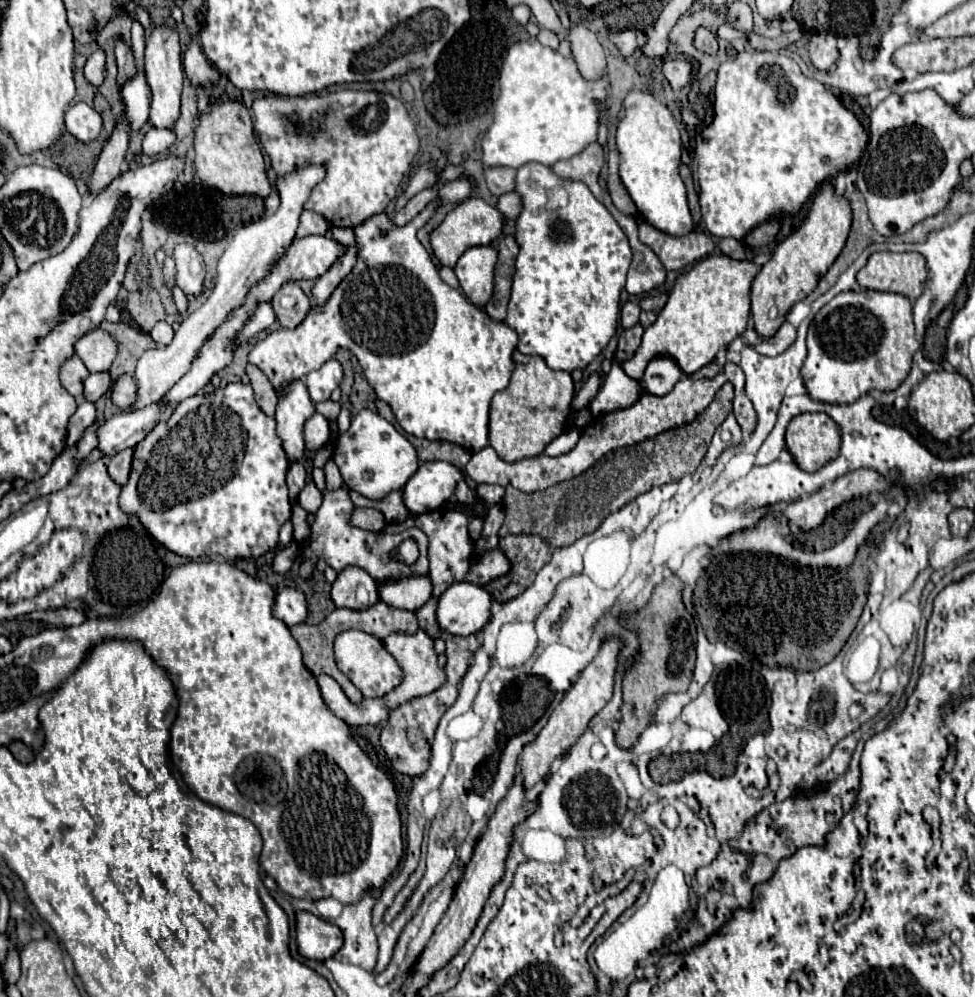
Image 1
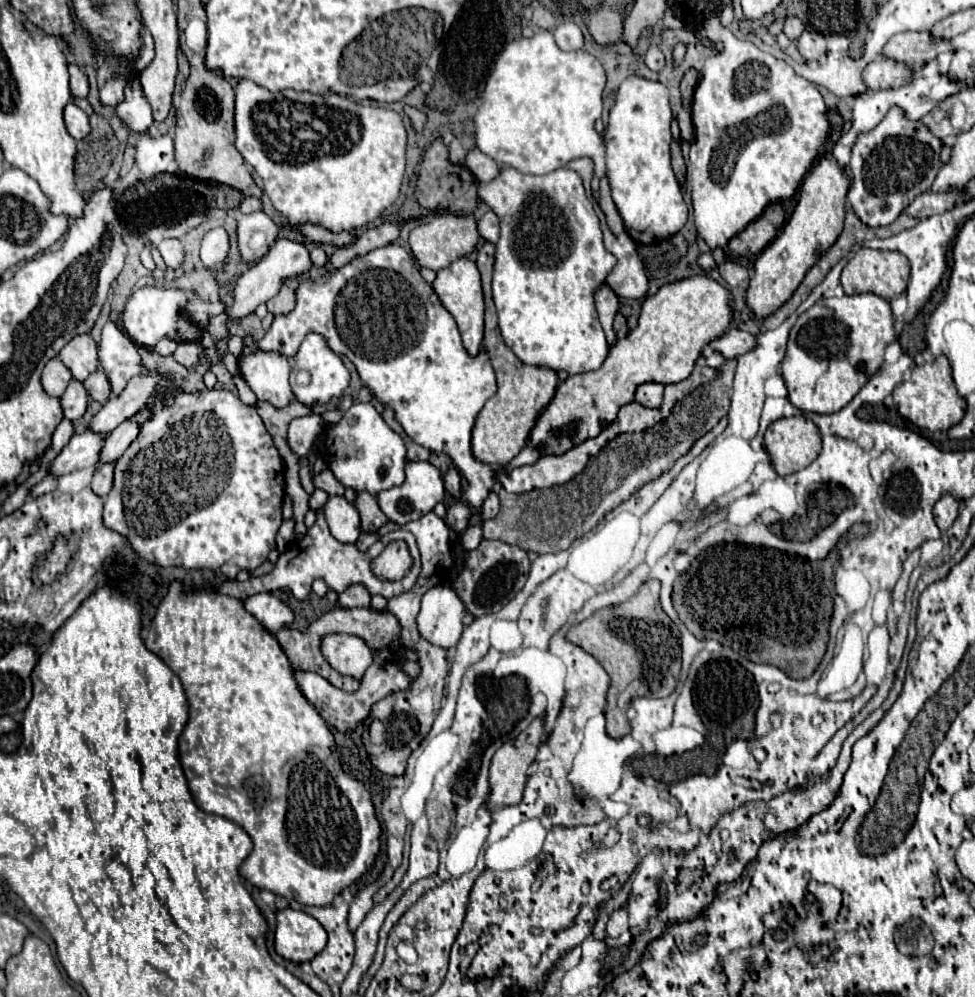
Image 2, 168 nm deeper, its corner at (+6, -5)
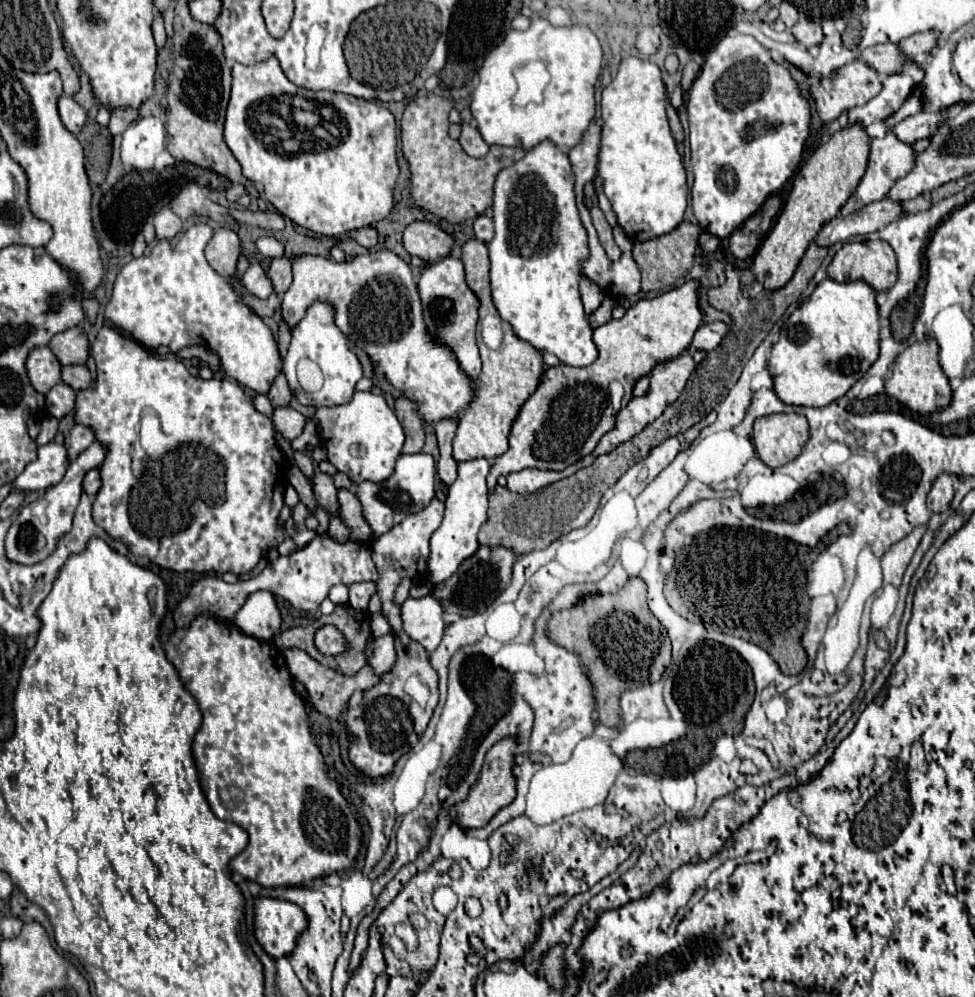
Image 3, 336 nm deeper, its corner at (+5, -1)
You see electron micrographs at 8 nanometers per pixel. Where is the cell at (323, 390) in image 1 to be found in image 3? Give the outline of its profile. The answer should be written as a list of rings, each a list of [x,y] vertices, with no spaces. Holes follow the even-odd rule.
[[[318,300],[314,302],[304,318],[294,326],[292,330],[292,342],[290,342],[290,348],[288,348],[288,354],[284,358],[284,374],[288,378],[288,384],[290,384],[290,390],[292,394],[298,398],[300,404],[304,406],[314,406],[314,408],[320,408],[320,406],[338,406],[338,404],[348,404],[352,400],[352,394],[354,394],[354,388],[356,388],[356,382],[364,376],[364,368],[358,360],[358,356],[350,350],[348,346],[348,338],[346,334],[334,324],[334,316],[336,316],[336,308],[326,302],[326,300]],[[298,358],[310,358],[314,360],[326,382],[324,382],[324,388],[320,392],[314,392],[314,394],[308,394],[300,388],[298,380],[296,380],[296,374],[294,374],[294,366],[298,364]]]

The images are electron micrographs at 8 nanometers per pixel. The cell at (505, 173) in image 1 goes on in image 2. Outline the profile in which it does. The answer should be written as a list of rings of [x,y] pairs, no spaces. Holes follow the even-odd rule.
[[[477,148],[467,154],[465,166],[475,176],[477,182],[491,182],[499,174],[499,166],[491,158],[487,158],[485,154],[481,154]]]

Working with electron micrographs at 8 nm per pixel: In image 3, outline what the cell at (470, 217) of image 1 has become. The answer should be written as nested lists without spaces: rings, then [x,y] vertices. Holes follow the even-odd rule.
[[[412,222],[404,230],[404,248],[410,256],[418,256],[424,262],[438,262],[448,256],[454,240],[448,232],[432,222]]]

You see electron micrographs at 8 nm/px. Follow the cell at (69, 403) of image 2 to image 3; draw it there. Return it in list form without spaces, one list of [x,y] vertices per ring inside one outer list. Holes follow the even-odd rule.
[[[56,384],[48,390],[46,394],[46,404],[44,404],[44,412],[48,416],[54,416],[54,418],[64,418],[66,414],[72,412],[72,406],[74,406],[74,400],[76,400],[76,392],[70,388],[70,386],[64,386],[64,384]]]

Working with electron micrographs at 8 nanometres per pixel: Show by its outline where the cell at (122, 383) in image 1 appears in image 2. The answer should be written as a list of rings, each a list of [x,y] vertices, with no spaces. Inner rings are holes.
[[[97,370],[95,374],[91,374],[91,376],[87,378],[87,382],[83,382],[83,384],[85,384],[87,392],[89,392],[99,404],[105,404],[105,402],[111,398],[111,394],[113,394],[111,382],[109,382],[109,378],[107,378],[107,374],[105,374],[103,370]]]

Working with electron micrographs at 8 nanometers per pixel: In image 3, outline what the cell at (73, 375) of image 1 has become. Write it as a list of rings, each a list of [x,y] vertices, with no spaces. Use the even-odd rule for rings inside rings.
[[[48,346],[34,348],[26,358],[26,370],[28,378],[36,392],[46,394],[52,386],[60,382],[60,362],[56,362],[56,356]]]

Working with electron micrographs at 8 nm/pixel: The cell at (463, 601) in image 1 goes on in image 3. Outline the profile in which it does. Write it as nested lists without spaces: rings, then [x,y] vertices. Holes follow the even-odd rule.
[[[430,594],[424,598],[408,598],[400,606],[400,614],[404,632],[412,640],[420,642],[428,652],[436,650],[446,628],[442,620],[444,610],[440,602],[436,602],[436,598],[432,598]]]

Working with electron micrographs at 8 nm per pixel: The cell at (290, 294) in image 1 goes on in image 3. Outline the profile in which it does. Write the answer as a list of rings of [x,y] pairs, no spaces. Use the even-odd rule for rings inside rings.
[[[272,258],[268,266],[268,278],[274,284],[276,294],[282,294],[292,284],[292,268],[288,258]]]

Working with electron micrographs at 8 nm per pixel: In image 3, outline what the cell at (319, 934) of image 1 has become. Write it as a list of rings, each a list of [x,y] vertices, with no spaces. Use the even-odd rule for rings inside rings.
[[[260,896],[254,902],[254,936],[270,958],[282,958],[296,946],[296,934],[304,930],[304,910],[300,906]]]

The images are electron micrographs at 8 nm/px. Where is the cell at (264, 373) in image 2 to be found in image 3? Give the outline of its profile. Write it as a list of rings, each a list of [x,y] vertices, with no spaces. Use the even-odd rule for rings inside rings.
[[[194,224],[180,236],[174,248],[168,240],[158,240],[150,256],[132,258],[118,272],[112,298],[104,308],[104,316],[146,348],[168,346],[176,354],[182,348],[206,344],[206,348],[216,352],[220,360],[220,370],[226,376],[234,378],[238,384],[248,386],[258,394],[268,394],[274,376],[282,370],[282,360],[278,354],[276,340],[270,328],[260,320],[260,316],[246,304],[240,304],[240,292],[238,292],[238,286],[242,284],[240,276],[238,274],[222,276],[216,270],[212,270],[210,264],[206,262],[204,248],[210,242],[212,234],[214,230],[208,224]]]

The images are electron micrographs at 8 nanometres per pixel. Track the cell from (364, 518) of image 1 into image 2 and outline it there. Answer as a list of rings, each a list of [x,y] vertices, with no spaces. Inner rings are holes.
[[[331,496],[325,502],[323,510],[325,510],[329,530],[339,542],[351,542],[353,544],[359,538],[361,518],[359,518],[359,512],[355,510],[353,504],[349,504],[341,496]]]

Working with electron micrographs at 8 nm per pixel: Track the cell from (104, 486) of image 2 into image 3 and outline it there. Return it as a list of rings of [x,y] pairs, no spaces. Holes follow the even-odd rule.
[[[96,468],[88,470],[86,476],[84,476],[84,482],[82,482],[82,490],[88,494],[88,496],[94,496],[98,490],[100,490],[100,472]]]

